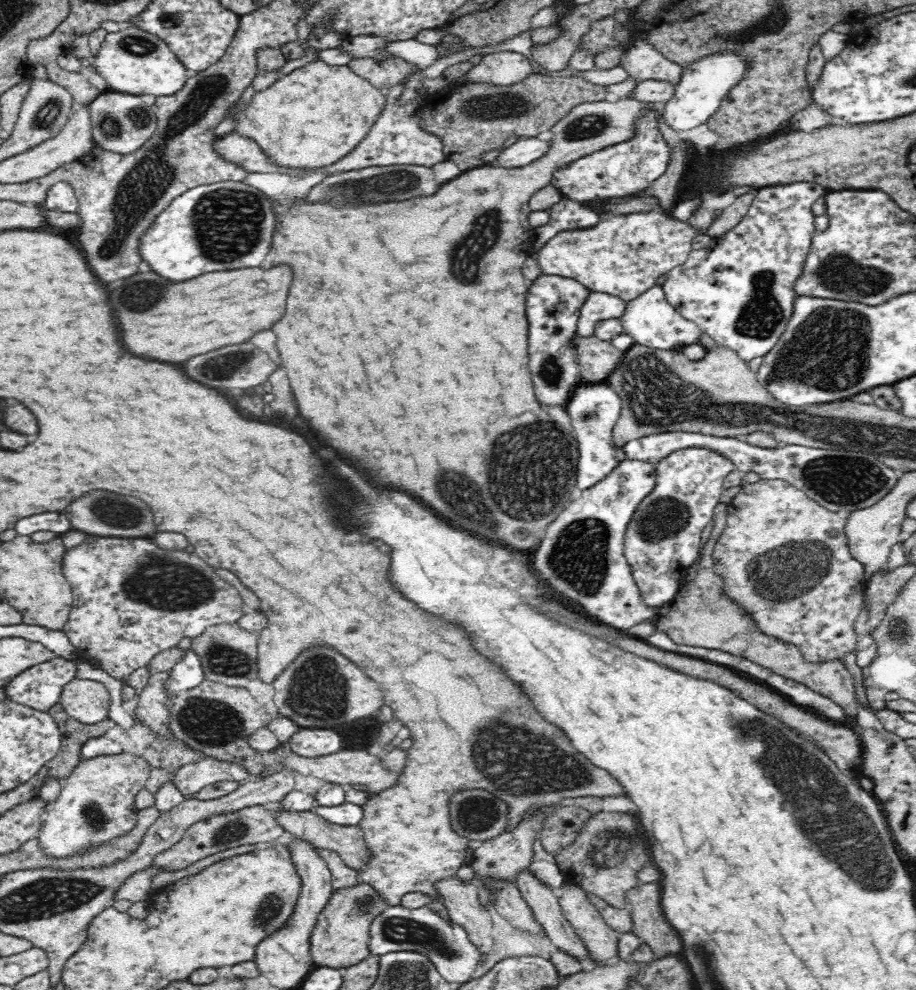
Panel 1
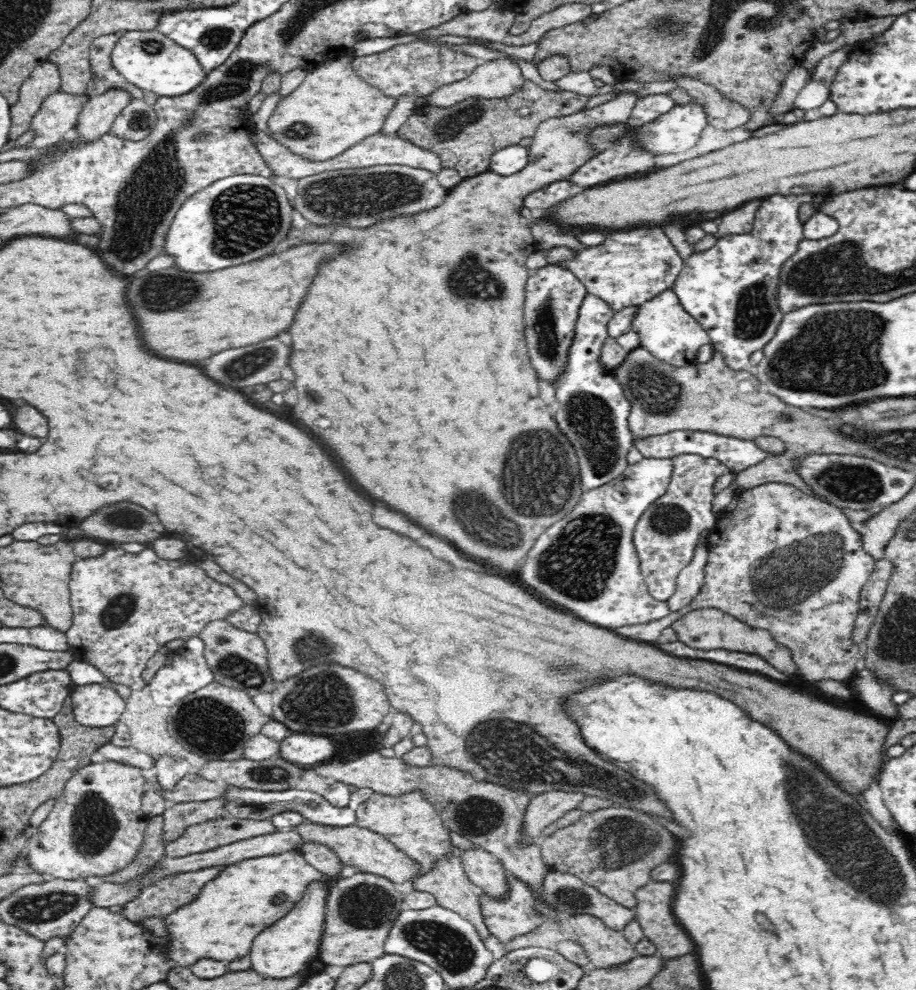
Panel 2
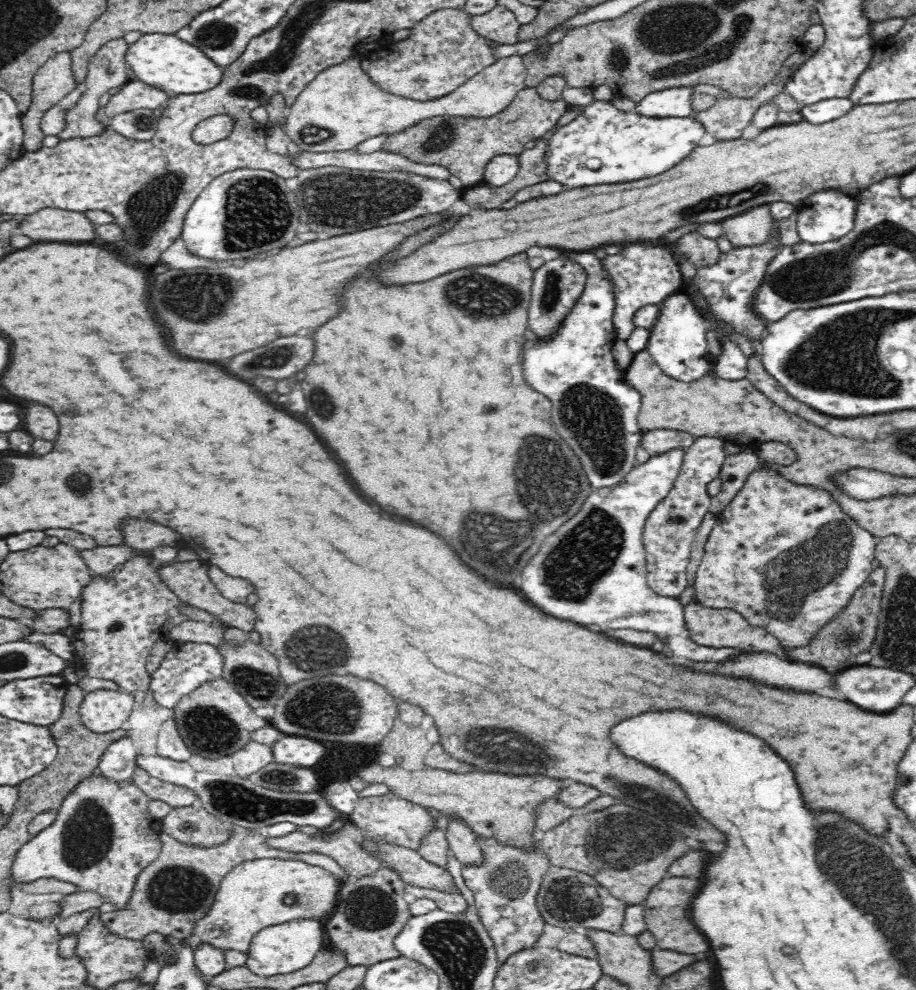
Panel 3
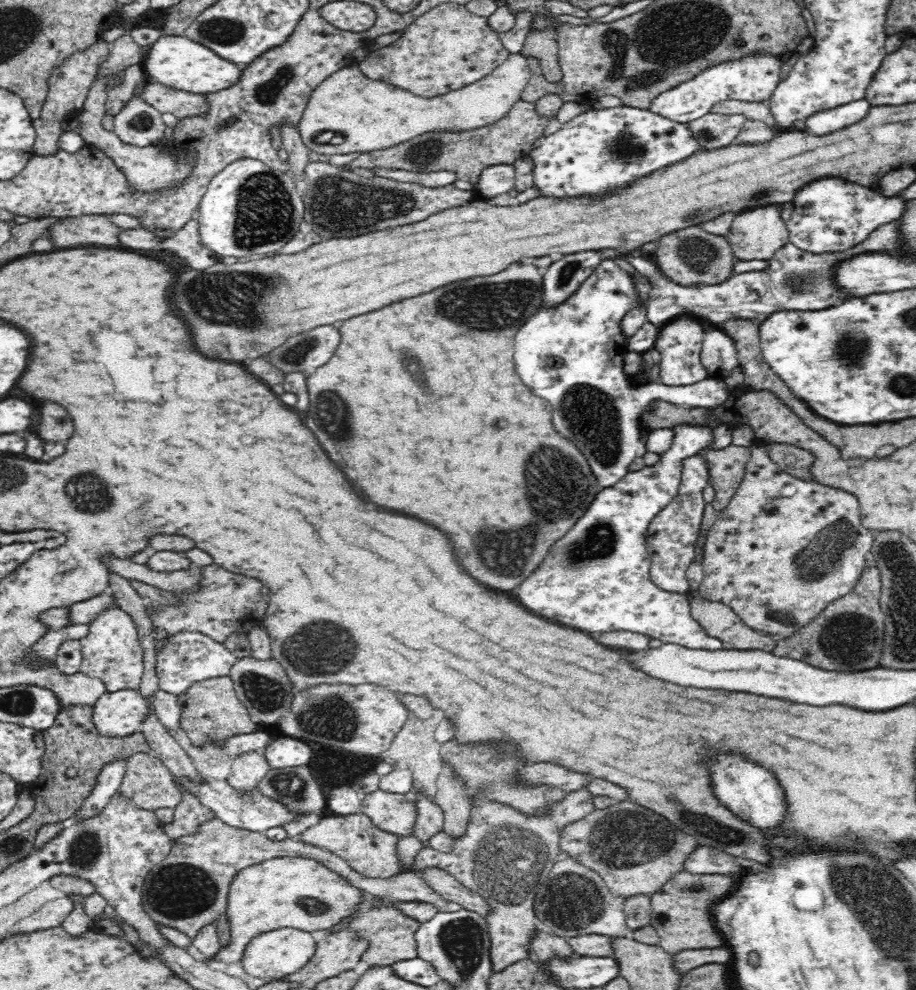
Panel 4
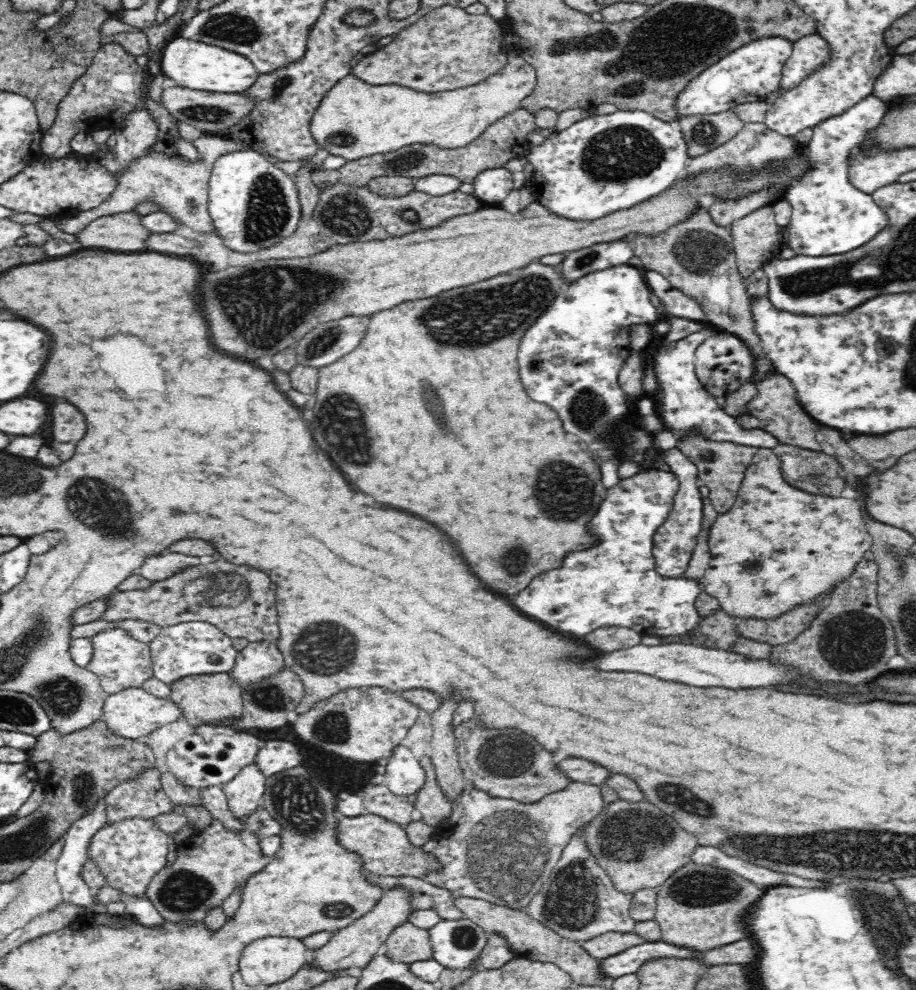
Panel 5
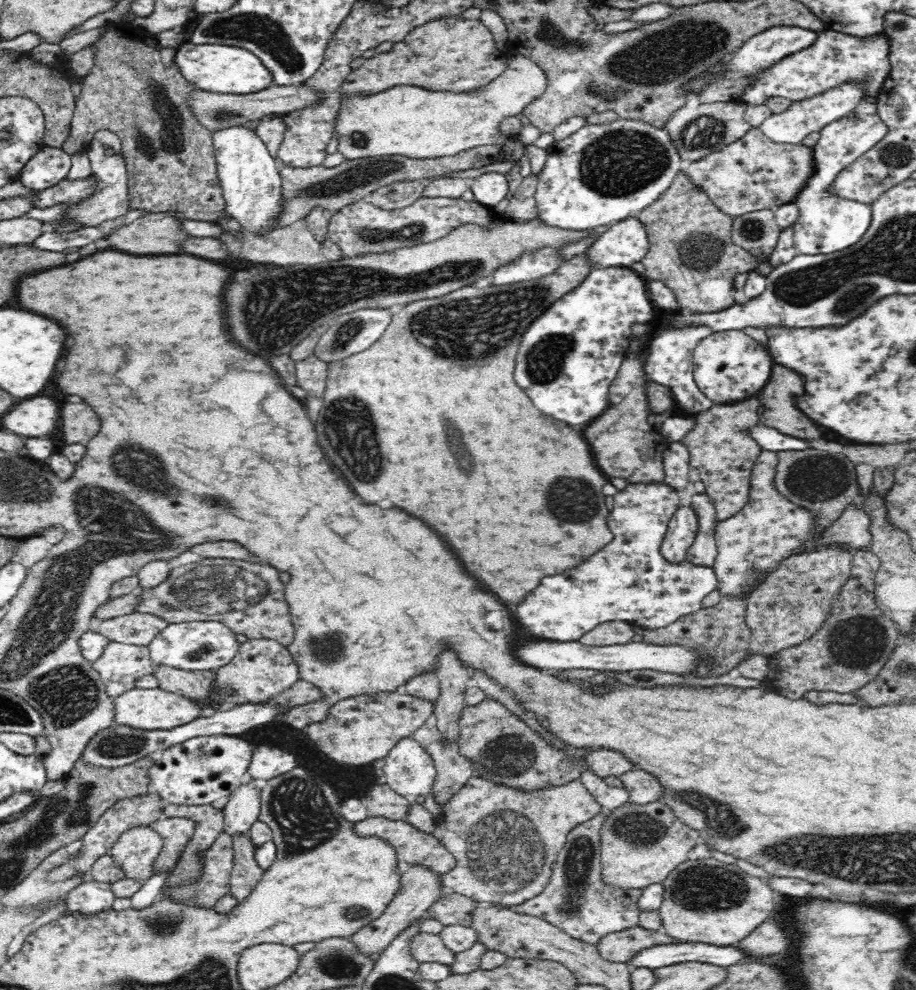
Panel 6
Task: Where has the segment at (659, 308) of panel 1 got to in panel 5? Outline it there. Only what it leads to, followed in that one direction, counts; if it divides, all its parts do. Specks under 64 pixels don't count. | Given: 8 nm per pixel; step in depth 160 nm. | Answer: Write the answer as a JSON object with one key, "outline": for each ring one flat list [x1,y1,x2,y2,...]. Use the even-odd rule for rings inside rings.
{"outline":[[705,332,692,333,686,338,667,344,662,341,660,347,652,356,654,372,657,383,663,392,661,417,665,422,666,429,677,430,679,436,686,436,686,432,697,430,706,438,718,442,733,442,746,446,773,449,781,442,763,428,744,428,736,418,726,414,720,408,720,402,714,398,698,380,695,373,695,350,706,338]]}

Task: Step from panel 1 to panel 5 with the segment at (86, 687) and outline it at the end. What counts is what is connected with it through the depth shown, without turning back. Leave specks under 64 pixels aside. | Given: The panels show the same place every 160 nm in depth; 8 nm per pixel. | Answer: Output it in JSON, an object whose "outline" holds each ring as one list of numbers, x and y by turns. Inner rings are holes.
{"outline":[[140,687,127,688,118,694,109,695,104,704,103,721,114,735,140,741,142,737,150,735,166,724,171,724,182,716,182,709,172,698,156,697]]}

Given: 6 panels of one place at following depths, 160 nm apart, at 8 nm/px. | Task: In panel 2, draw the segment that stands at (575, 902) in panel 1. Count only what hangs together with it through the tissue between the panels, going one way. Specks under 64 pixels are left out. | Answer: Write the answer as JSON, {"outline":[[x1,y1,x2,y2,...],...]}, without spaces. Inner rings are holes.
{"outline":[[578,915,570,917,568,921,573,926,574,940,586,951,593,968,612,968,629,963,638,954,634,946,628,942,623,931,608,928,598,917]]}

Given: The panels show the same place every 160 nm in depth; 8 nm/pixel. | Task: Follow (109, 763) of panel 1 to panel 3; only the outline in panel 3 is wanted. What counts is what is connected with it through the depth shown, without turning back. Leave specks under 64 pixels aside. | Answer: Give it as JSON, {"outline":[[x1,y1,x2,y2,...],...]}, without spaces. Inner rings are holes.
{"outline":[[89,776,64,800,54,823,31,837,16,853,10,868,10,884,20,885,41,878,58,879,75,884,77,890,98,893,104,902,113,904,120,911,127,909,138,875,158,858,162,848,162,841,159,839,161,823,150,815,148,804,150,801,144,791,138,789,131,780,117,783]]}

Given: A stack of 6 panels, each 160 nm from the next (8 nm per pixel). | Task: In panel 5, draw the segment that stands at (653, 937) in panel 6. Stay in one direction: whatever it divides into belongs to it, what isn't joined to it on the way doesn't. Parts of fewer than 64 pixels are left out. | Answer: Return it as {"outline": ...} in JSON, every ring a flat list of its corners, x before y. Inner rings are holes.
{"outline":[[606,932,604,935,596,936,592,940,581,942,584,950,590,956,598,960,604,960,606,957,617,955,629,948,646,944,646,939,638,936,636,932]]}

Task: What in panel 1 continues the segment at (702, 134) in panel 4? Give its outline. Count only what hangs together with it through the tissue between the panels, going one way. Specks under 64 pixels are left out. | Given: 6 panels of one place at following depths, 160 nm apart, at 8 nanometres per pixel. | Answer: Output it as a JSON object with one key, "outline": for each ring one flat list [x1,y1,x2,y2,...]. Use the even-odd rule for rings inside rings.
{"outline":[[635,40,623,52,620,66,638,83,659,80,670,82,674,86,679,83,684,70,684,67,666,59,650,43]]}

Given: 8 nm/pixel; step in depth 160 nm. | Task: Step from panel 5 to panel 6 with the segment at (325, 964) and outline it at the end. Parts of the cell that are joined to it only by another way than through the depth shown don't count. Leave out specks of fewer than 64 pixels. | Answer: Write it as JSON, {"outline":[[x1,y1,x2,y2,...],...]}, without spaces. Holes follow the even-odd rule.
{"outline":[[410,864,403,868,397,895,391,900,382,916,351,936,354,945,366,954,376,954,376,952,387,948,404,931,404,928,408,928,420,916,424,916,431,905,444,894,445,887,442,885,441,876,442,874,431,870,425,864]]}

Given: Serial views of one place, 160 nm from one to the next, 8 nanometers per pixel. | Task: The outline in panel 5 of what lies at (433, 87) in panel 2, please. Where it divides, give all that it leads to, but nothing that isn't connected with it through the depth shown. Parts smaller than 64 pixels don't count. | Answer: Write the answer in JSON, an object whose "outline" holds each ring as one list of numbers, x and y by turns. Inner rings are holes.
{"outline":[[444,5,397,32,392,42,386,46,364,56,351,67,351,74,362,82,374,86,399,84,426,93,452,91,478,84,497,73,506,64,509,51,510,48,505,42,505,33,492,17,487,14,471,15,463,8]]}

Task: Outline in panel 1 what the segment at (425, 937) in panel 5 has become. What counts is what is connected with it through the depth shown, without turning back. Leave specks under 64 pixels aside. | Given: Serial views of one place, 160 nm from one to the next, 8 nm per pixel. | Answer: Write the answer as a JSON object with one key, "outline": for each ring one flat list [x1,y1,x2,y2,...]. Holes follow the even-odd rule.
{"outline":[[365,882,333,890,330,900,318,915,311,936,311,953,316,966,343,969,358,964,370,956,370,940,372,940,370,925,389,906,387,900,373,886]]}

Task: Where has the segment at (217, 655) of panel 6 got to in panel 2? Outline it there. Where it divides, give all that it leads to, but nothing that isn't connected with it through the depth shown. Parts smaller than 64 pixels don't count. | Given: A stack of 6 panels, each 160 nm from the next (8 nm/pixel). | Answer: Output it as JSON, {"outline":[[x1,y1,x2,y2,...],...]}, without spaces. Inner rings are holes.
{"outline":[[199,636,190,637,179,648,170,650,166,662,167,664,158,669,156,675,147,683,152,699,159,707,172,709,176,702,215,682,214,670,210,669,205,657,205,642]]}

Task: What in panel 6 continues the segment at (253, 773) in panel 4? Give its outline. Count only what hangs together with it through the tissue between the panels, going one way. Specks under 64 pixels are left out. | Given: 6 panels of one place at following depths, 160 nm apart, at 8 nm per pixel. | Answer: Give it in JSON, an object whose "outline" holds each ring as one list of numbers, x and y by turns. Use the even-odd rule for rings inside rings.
{"outline":[[247,778,229,798,223,810,223,832,234,840,238,835,246,835,258,821,261,812,260,789,251,778]]}

